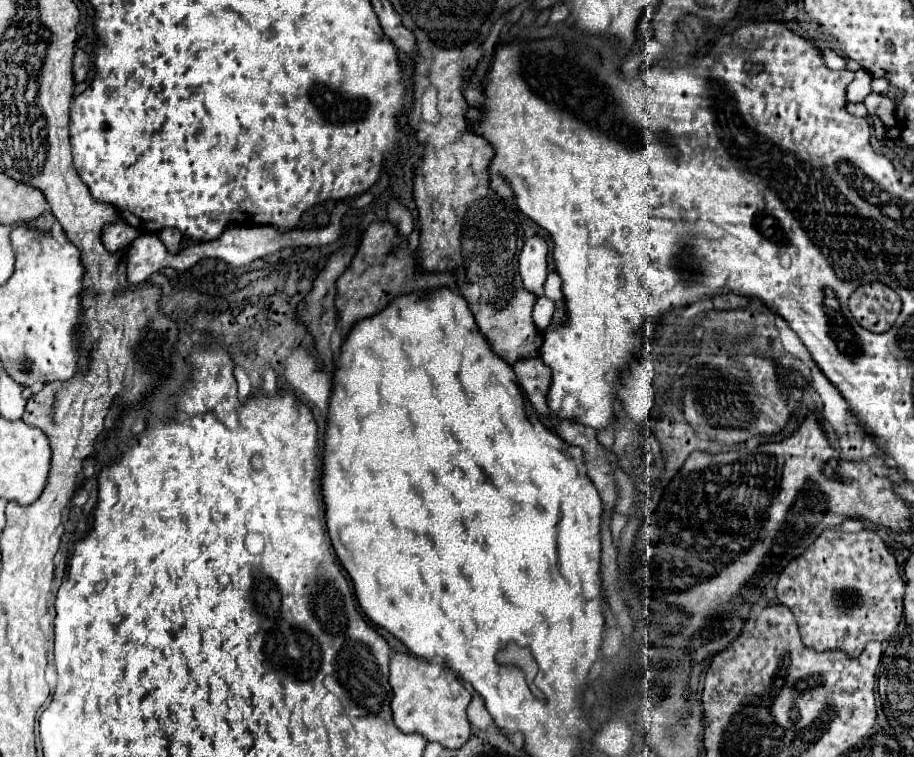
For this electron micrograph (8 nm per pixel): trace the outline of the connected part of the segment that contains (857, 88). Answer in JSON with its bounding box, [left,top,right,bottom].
[846,69,872,101]

